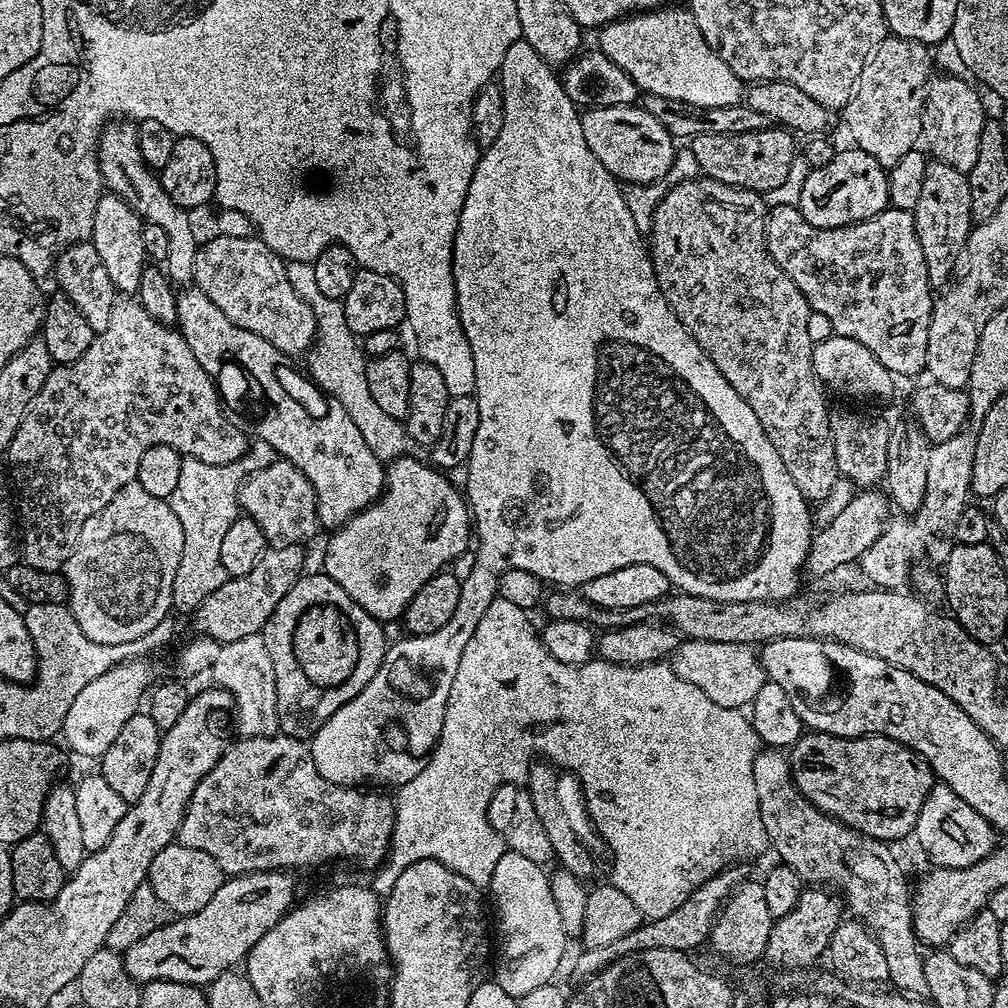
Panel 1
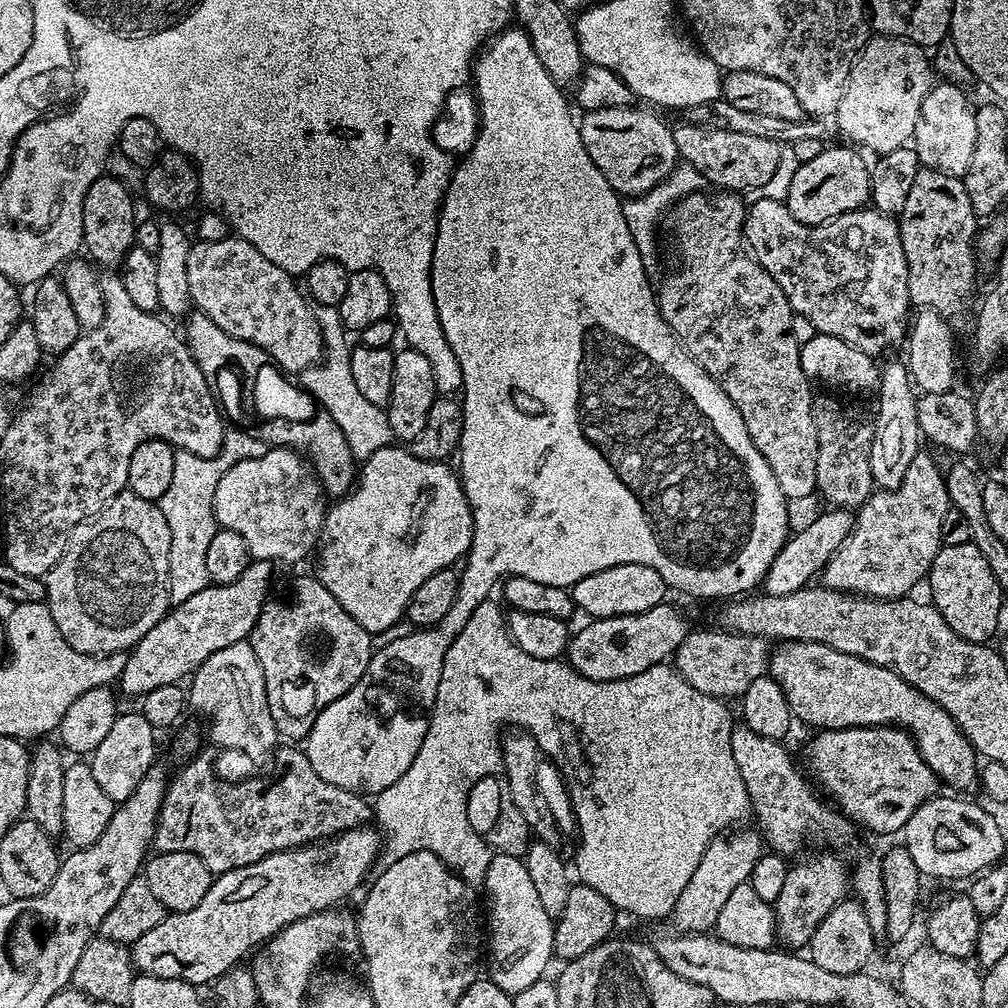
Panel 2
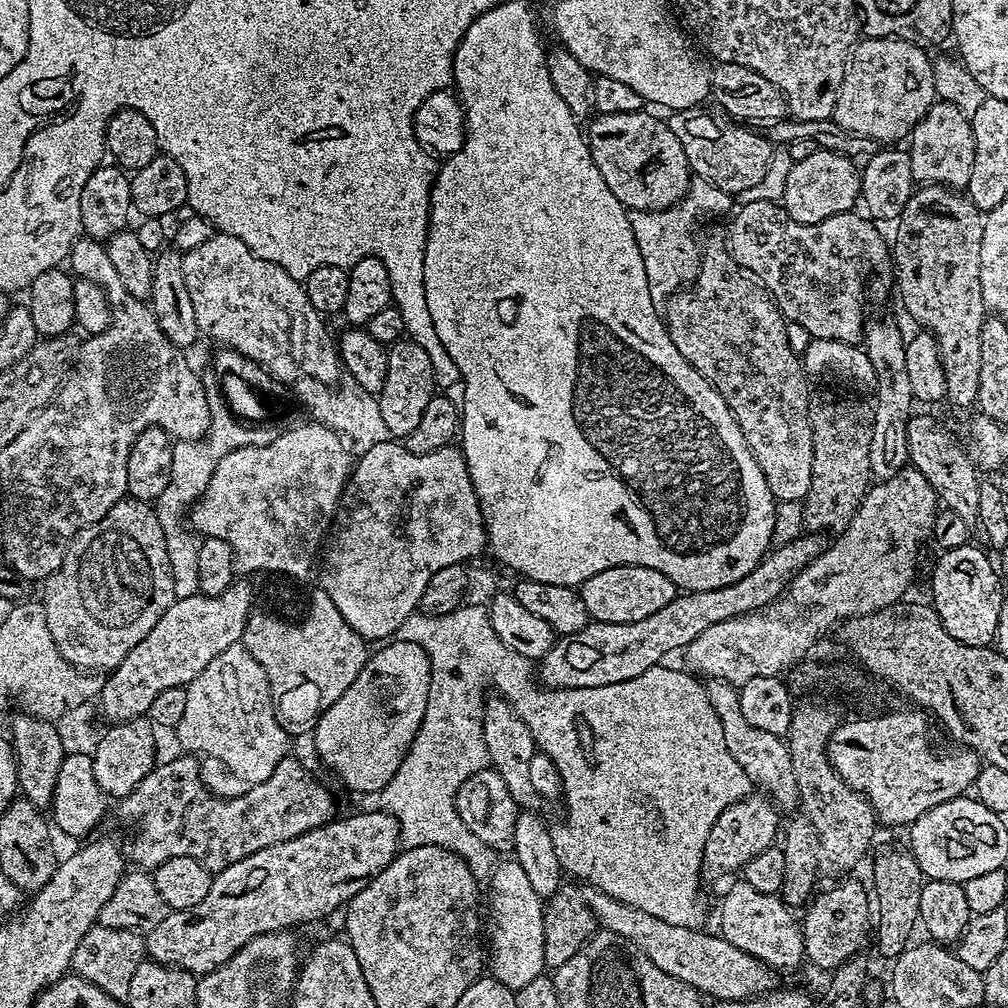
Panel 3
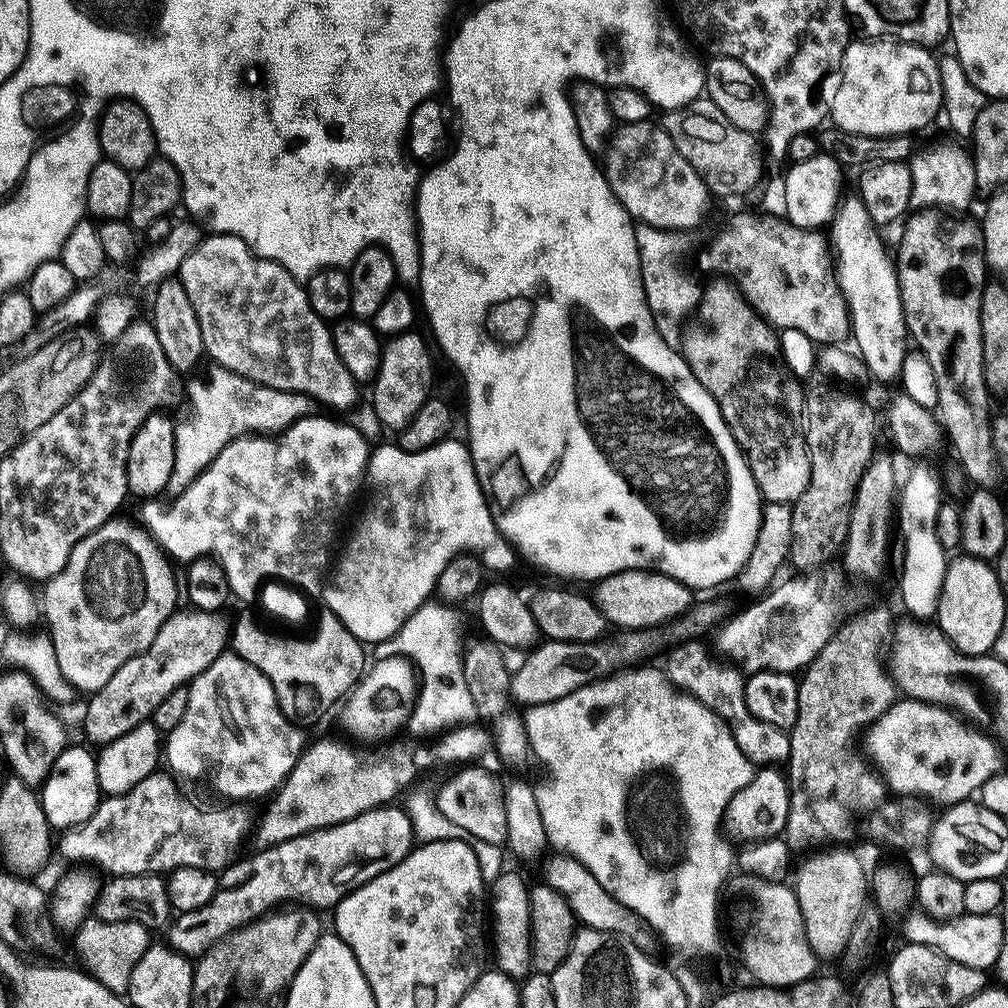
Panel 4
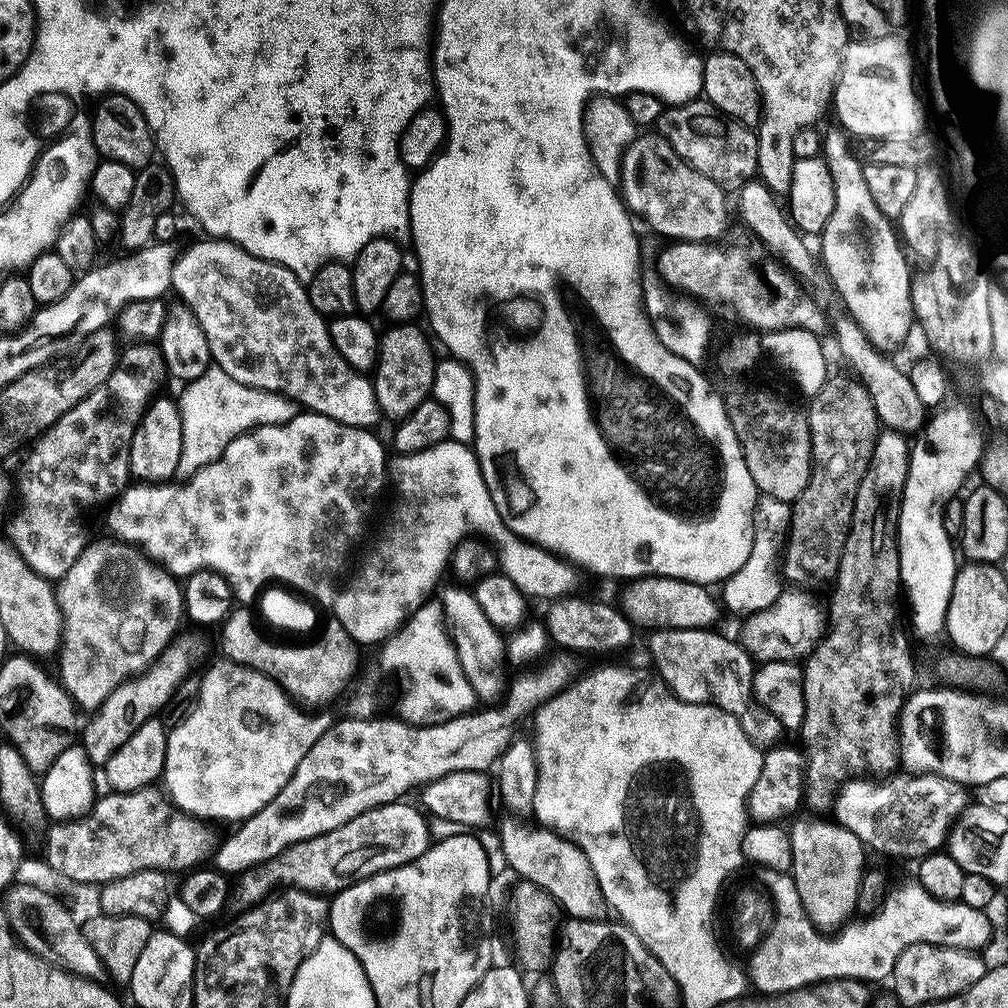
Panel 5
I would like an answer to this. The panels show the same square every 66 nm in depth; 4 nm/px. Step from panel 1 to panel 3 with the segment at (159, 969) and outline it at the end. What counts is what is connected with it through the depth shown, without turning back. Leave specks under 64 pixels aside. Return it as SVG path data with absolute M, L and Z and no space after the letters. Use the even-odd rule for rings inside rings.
M383 810L375 811L356 812L353 816L346 817L345 820L337 818L331 824L323 824L321 828L310 830L293 840L278 842L274 846L266 846L266 850L258 850L258 854L250 854L250 858L242 858L242 862L234 862L234 866L226 866L226 870L213 875L210 894L206 894L206 898L202 898L202 902L198 902L198 906L187 908L181 912L169 911L168 916L162 918L162 922L158 922L158 926L154 926L154 930L146 933L147 955L160 964L165 964L171 968L180 968L183 972L190 972L193 976L199 978L207 972L213 972L218 966L222 966L222 962L226 962L235 952L242 950L242 946L246 946L246 942L250 942L262 934L292 930L297 927L295 924L308 924L311 920L324 920L331 912L336 912L339 908L341 911L348 901L354 899L371 880L378 878L378 874L382 874L382 870L386 870L386 866L390 866L390 862L396 859L401 851L400 823L388 812Z

